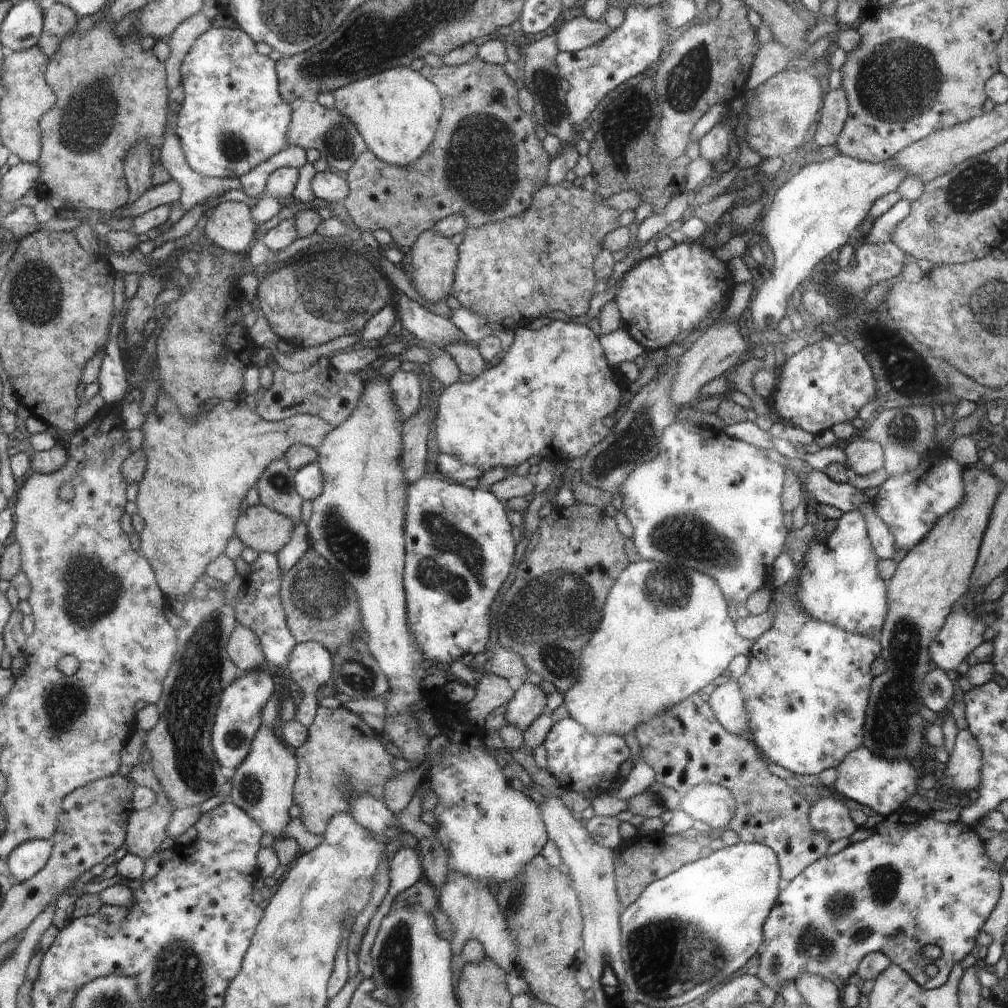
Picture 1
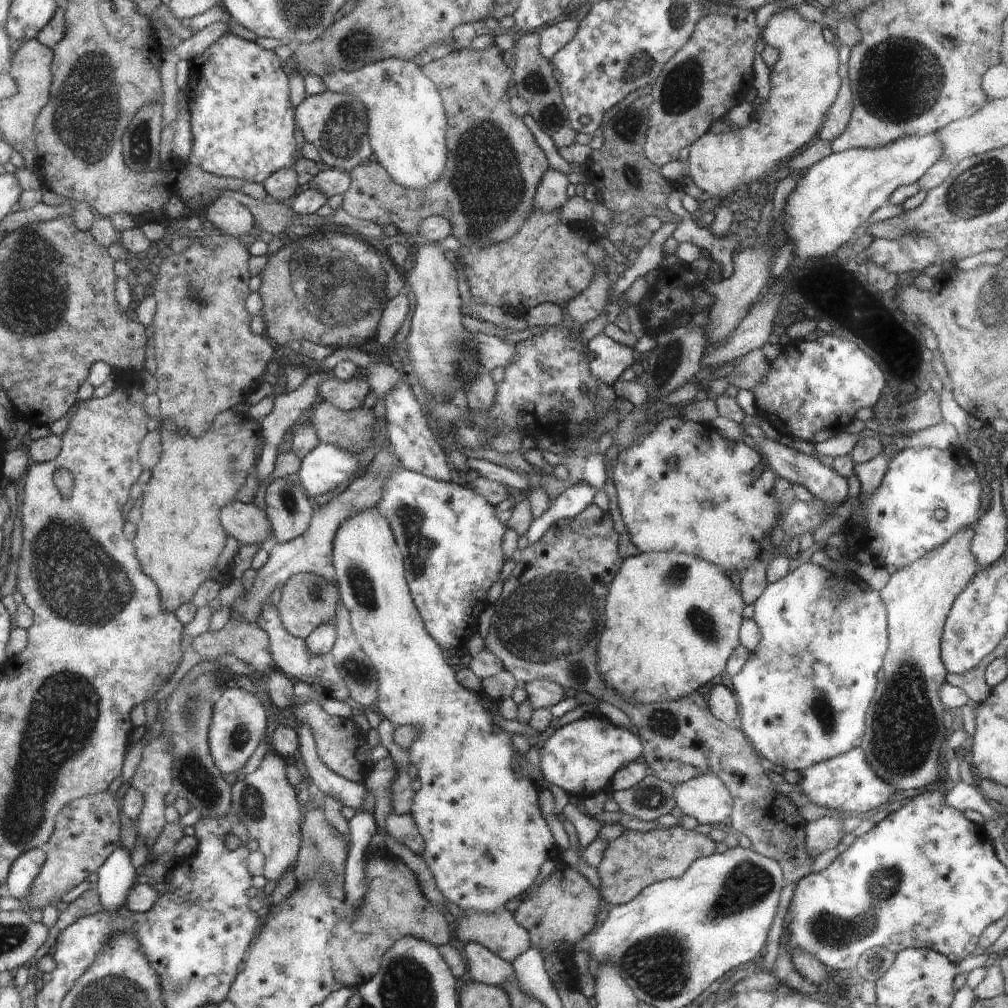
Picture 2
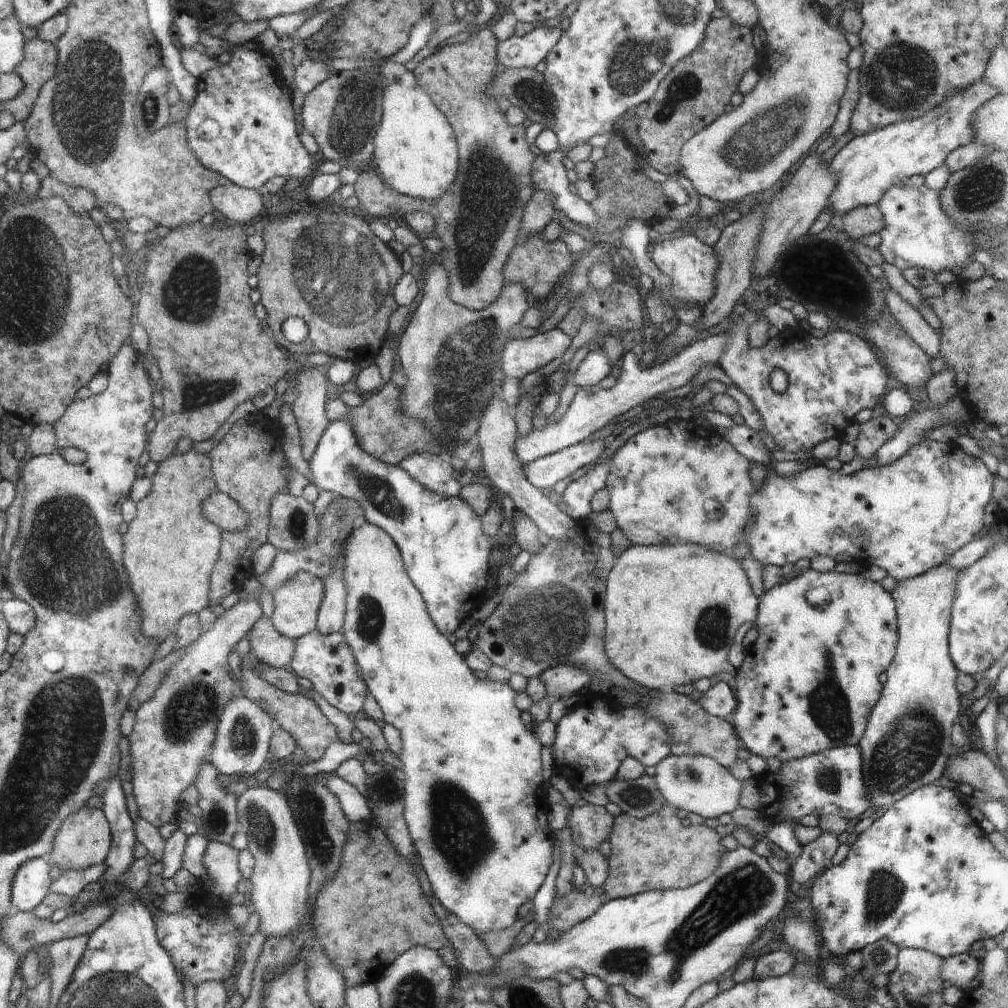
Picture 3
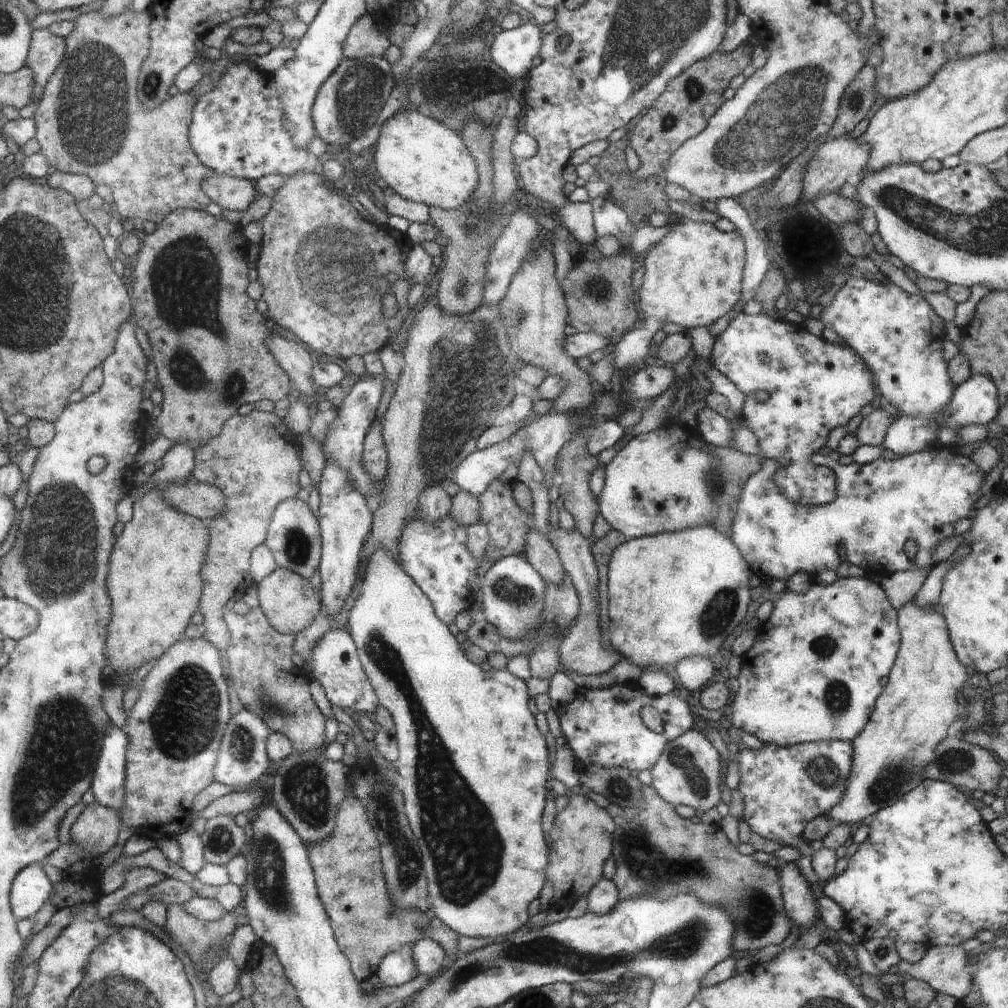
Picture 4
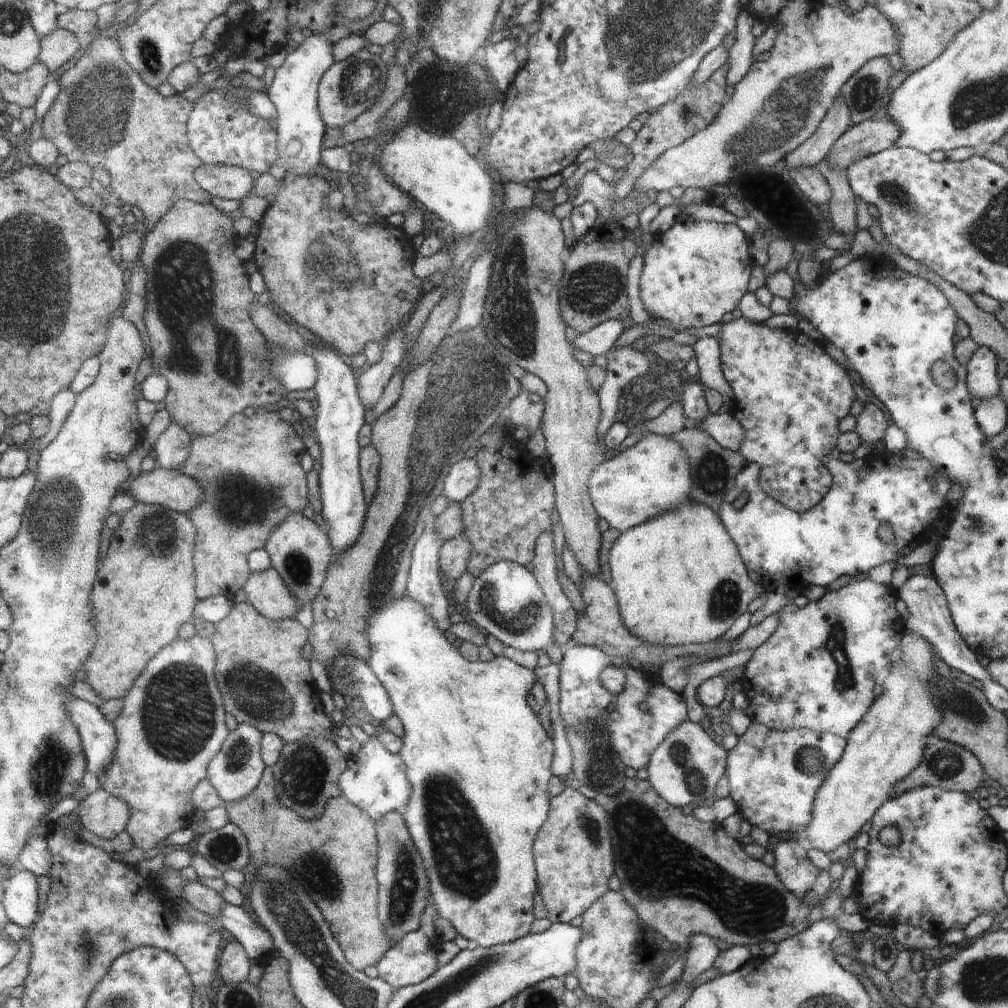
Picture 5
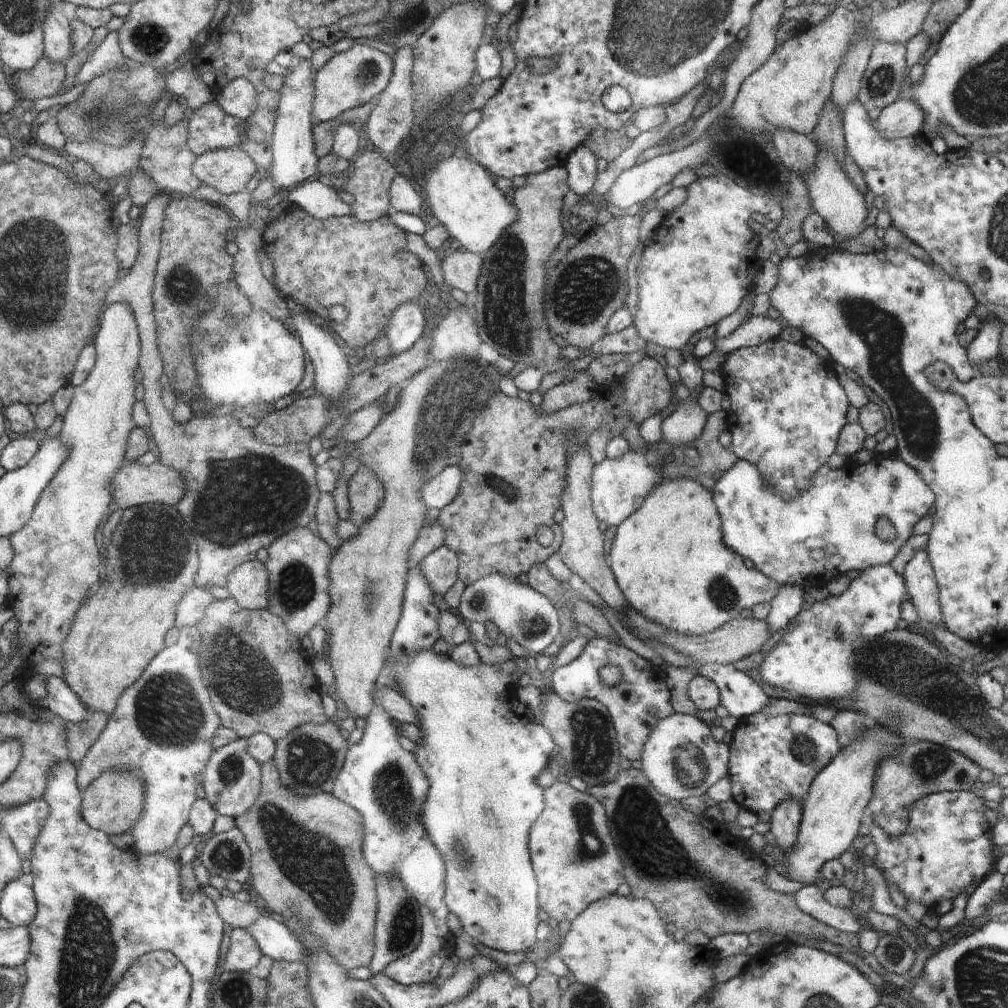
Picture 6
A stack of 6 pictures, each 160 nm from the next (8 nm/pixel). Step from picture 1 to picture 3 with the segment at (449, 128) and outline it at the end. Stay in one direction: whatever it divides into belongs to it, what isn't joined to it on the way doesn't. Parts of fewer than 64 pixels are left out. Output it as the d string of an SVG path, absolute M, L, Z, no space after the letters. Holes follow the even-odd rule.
M486 25L475 30L469 40L463 43L444 44L442 48L438 48L437 53L419 62L413 71L419 83L429 92L431 100L452 125L458 143L458 170L454 182L440 198L428 200L401 195L391 189L375 170L367 166L360 168L359 179L353 184L354 195L359 200L360 214L364 214L366 218L379 218L382 221L386 218L396 218L401 221L403 215L416 211L433 216L433 236L439 238L444 245L446 262L442 262L442 266L448 268L451 277L451 299L473 311L490 307L502 294L504 268L516 247L526 206L534 198L536 191L531 175L536 161L528 148L527 138L524 138L524 127L508 124L505 110L499 106L496 97L488 92L497 72L502 69L497 62L497 43L494 33L489 25Z

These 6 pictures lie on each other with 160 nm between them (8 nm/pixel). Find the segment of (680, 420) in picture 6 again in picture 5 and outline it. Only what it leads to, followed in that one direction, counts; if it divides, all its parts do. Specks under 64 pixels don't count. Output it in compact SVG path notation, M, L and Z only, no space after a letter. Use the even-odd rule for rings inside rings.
M730 412L723 414L710 413L701 423L692 426L705 430L718 444L732 452L739 452L745 437L744 427Z

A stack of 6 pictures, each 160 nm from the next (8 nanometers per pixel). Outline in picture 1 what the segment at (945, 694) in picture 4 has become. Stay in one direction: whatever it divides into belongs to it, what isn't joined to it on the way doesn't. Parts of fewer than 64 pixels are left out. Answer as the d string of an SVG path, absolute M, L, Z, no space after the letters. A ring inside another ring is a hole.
M978 460L973 465L963 468L964 496L955 506L955 510L948 512L935 524L934 530L897 564L892 578L886 580L887 585L887 618L883 630L878 638L883 646L883 658L886 661L886 671L875 678L871 684L870 702L867 708L866 732L863 746L871 749L876 756L894 760L904 757L910 762L916 759L926 741L922 734L924 728L930 725L918 713L923 707L923 702L917 698L918 686L930 671L932 660L928 652L932 642L943 630L947 616L952 612L952 605L963 594L967 594L967 584L977 561L978 551L993 511L994 503L999 497L1002 484L994 473Z

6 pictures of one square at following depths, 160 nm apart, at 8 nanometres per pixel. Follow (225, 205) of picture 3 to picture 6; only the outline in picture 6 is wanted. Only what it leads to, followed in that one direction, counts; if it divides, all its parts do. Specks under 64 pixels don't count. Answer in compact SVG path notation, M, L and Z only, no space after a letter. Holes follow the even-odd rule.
M234 147L198 156L194 173L201 182L218 192L233 195L246 190L248 180L256 174L256 166L240 147Z

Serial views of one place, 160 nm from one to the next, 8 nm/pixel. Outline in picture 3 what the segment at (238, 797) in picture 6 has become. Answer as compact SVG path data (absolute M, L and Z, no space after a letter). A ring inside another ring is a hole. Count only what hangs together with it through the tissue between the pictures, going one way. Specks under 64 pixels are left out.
M240 693L236 700L228 703L223 710L216 730L216 739L210 750L210 760L218 769L219 774L234 776L234 774L254 774L262 768L268 742L272 736L272 719L258 703Z

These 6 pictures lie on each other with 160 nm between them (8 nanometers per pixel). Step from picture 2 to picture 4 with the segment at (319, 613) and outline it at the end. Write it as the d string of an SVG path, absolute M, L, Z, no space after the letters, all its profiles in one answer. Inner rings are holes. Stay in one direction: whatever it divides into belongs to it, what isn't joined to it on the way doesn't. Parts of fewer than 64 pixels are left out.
M278 566L272 574L259 582L257 595L259 607L266 613L272 626L280 633L298 636L299 632L311 626L322 607L320 597L308 579Z

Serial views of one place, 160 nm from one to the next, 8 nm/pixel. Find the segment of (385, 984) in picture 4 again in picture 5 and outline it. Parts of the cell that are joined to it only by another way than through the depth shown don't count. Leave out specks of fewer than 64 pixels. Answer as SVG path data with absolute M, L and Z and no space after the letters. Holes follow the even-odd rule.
M430 902L424 909L420 928L404 937L395 946L392 946L376 965L379 977L387 981L392 988L399 989L408 985L422 983L423 980L426 980L440 968L437 963L437 954L443 941L436 934L436 930L434 930L436 915L438 915L437 910L433 907L433 903Z

